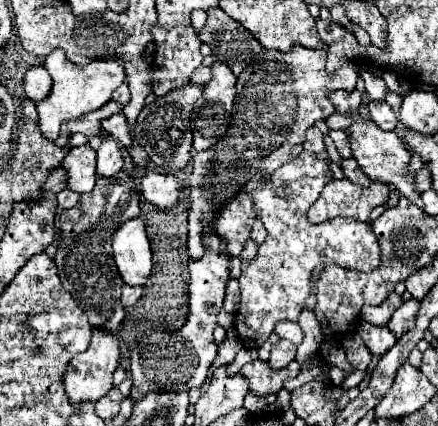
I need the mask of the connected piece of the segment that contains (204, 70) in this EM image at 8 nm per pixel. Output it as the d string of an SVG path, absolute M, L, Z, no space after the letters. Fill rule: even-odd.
M198 67L198 69L196 69L192 75L190 75L190 83L204 85L204 83L208 83L208 81L210 81L210 77L212 77L210 67Z

